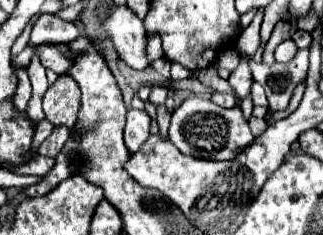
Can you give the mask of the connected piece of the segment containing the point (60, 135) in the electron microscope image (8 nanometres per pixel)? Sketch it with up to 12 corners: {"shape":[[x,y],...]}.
{"shape":[[54,127],[42,141],[40,155],[56,157],[64,147],[70,129]]}

